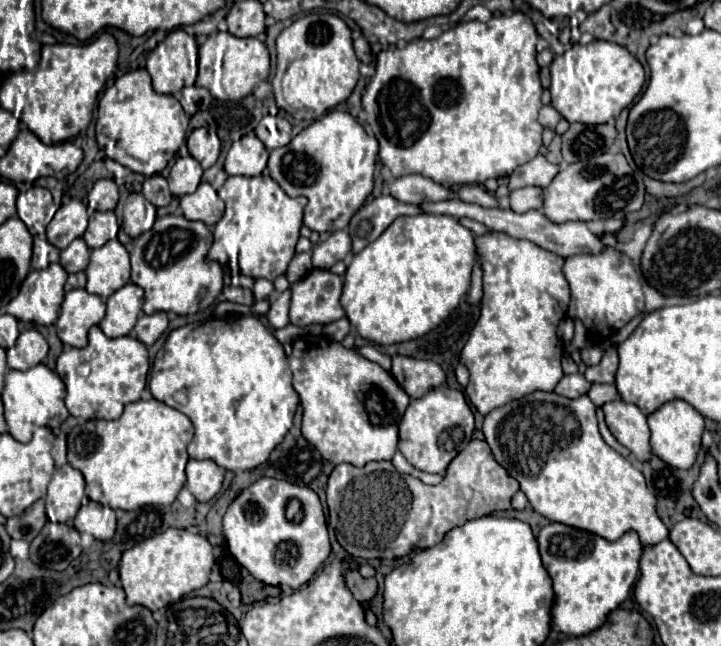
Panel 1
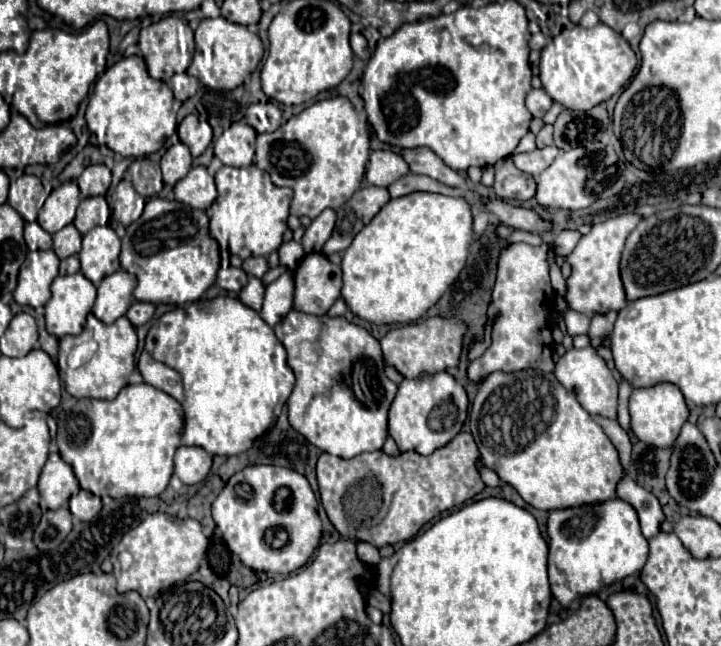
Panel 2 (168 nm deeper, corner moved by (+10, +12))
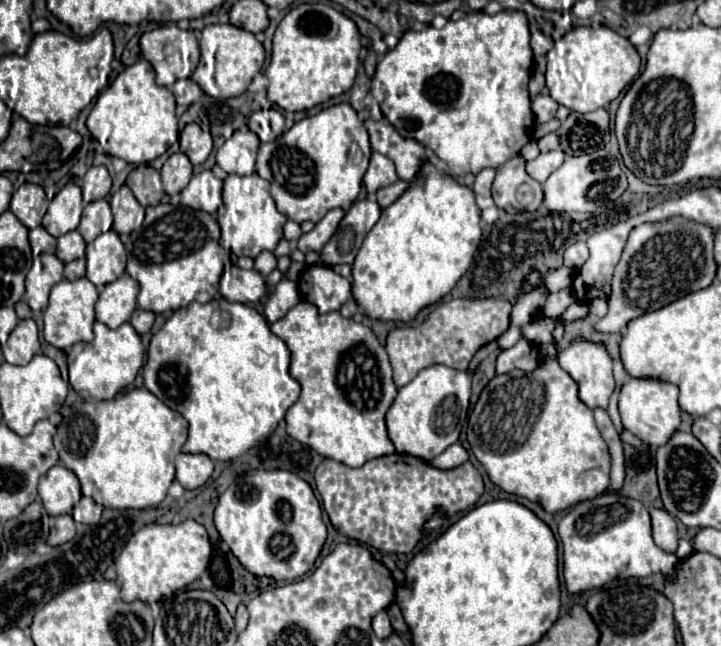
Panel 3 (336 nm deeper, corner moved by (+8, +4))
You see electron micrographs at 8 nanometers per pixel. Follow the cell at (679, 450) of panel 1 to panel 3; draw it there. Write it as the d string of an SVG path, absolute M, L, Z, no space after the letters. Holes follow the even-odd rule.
M630 378L620 392L620 414L622 424L626 430L630 430L634 436L638 436L648 446L662 446L670 442L670 436L678 430L682 418L680 418L680 406L678 406L678 388L668 382L660 380L638 380Z

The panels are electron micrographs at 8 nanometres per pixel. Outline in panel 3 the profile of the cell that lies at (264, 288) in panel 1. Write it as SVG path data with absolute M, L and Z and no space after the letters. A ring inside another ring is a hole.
M262 252L262 254L254 260L254 270L260 272L262 276L268 276L274 268L276 268L276 256L274 256L272 252Z

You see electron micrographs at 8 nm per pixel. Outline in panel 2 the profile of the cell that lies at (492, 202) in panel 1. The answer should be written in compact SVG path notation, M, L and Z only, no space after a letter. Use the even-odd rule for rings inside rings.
M402 148L400 156L406 160L412 174L430 176L446 186L464 184L464 176L452 168L448 168L430 148Z

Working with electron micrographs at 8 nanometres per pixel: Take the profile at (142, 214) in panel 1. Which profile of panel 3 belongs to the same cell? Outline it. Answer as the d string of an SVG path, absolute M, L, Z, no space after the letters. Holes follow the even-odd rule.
M122 186L110 200L113 214L112 230L118 234L130 234L138 226L142 226L144 220L144 208L134 198L132 190L128 186Z

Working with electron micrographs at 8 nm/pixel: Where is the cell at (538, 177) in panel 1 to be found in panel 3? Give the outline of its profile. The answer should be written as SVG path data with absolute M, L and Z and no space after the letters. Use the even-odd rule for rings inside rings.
M552 150L552 152L546 152L546 154L540 154L538 158L534 158L532 162L526 162L526 172L538 180L540 184L546 182L546 178L562 166L566 154L562 150Z

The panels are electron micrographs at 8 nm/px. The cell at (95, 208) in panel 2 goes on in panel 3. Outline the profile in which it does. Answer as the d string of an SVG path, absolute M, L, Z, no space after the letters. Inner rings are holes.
M96 200L90 202L84 212L82 212L82 220L78 226L78 232L82 234L82 238L86 242L94 240L98 234L110 230L112 226L112 212L110 212L110 204L106 200Z

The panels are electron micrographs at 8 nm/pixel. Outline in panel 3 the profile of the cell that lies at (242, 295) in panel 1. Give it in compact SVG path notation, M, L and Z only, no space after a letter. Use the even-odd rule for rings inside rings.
M232 266L220 278L220 294L230 302L256 302L268 294L264 278L256 270L240 270Z

